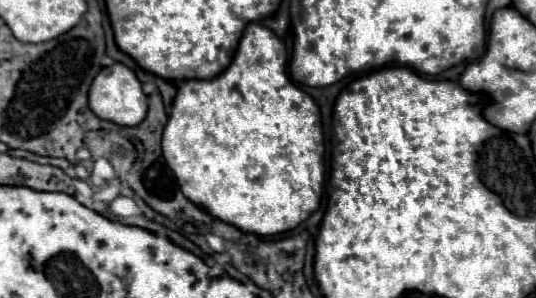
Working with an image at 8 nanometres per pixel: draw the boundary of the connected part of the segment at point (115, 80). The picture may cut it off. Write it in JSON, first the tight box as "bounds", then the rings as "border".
{"bounds":[89,64,147,126],"border":[[[113,64],[103,68],[89,90],[89,106],[91,110],[109,122],[115,122],[119,126],[137,126],[143,122],[145,114],[147,114],[147,96],[141,90],[141,82],[135,76],[135,72],[131,68],[127,68],[125,64]]]}

